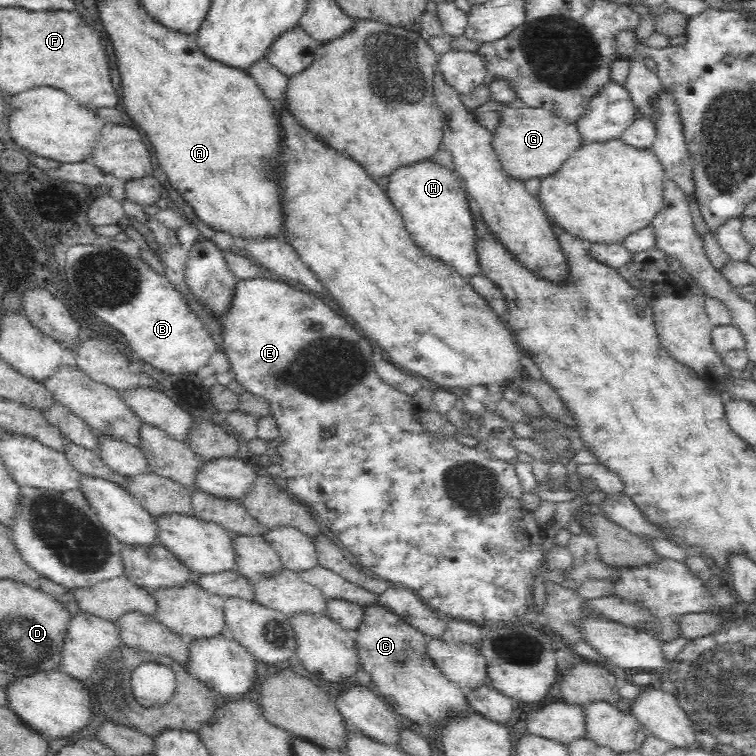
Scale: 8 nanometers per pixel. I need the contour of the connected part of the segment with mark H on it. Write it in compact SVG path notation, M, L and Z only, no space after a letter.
M431 159L402 165L388 175L388 198L402 214L406 230L414 244L446 267L456 270L462 278L481 274L481 262L476 251L476 224L473 203L460 177L453 168L440 166Z

